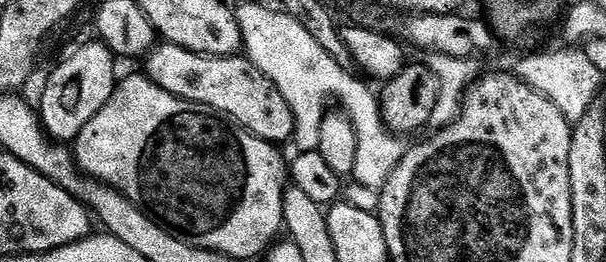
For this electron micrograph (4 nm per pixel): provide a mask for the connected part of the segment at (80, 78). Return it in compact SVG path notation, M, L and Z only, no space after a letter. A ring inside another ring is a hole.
M93 41L84 43L69 59L64 59L52 71L44 92L40 95L38 114L40 124L44 126L44 133L49 139L68 145L76 140L78 133L90 125L90 117L94 117L110 101L118 82L116 75L117 56L105 43Z

